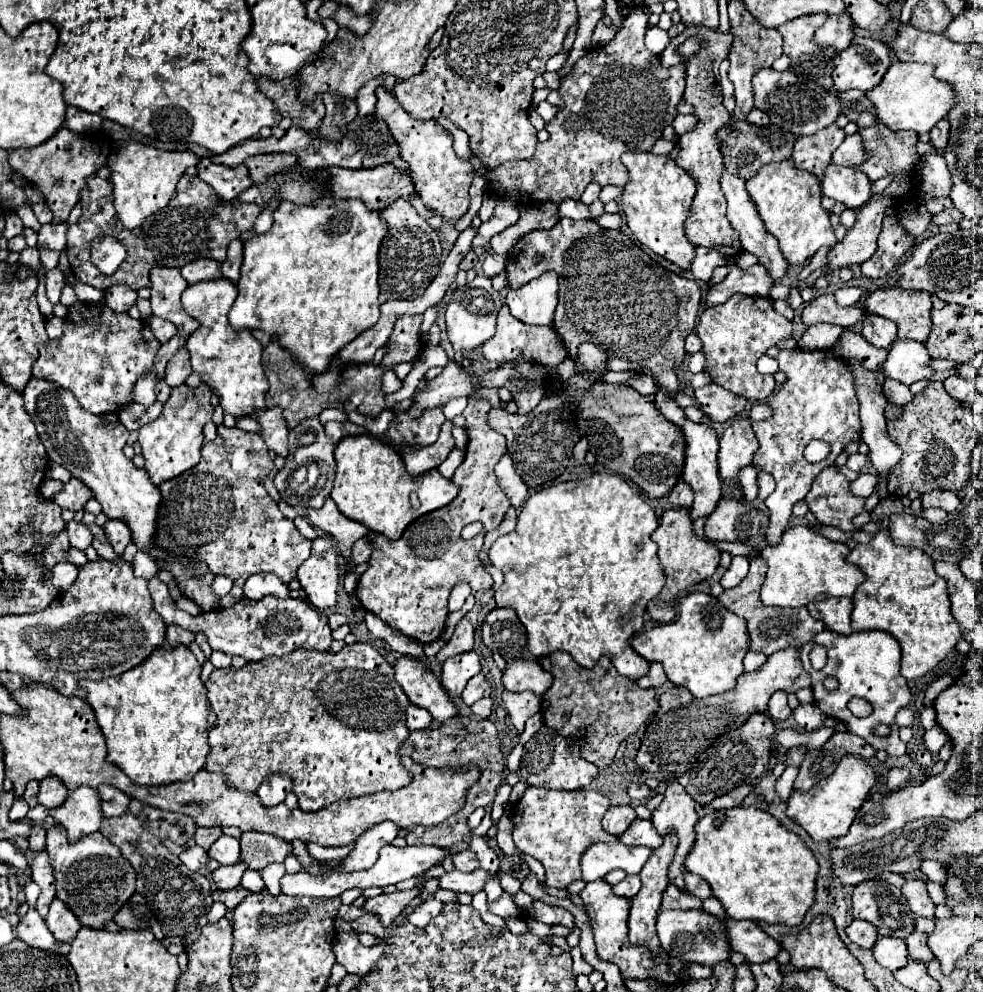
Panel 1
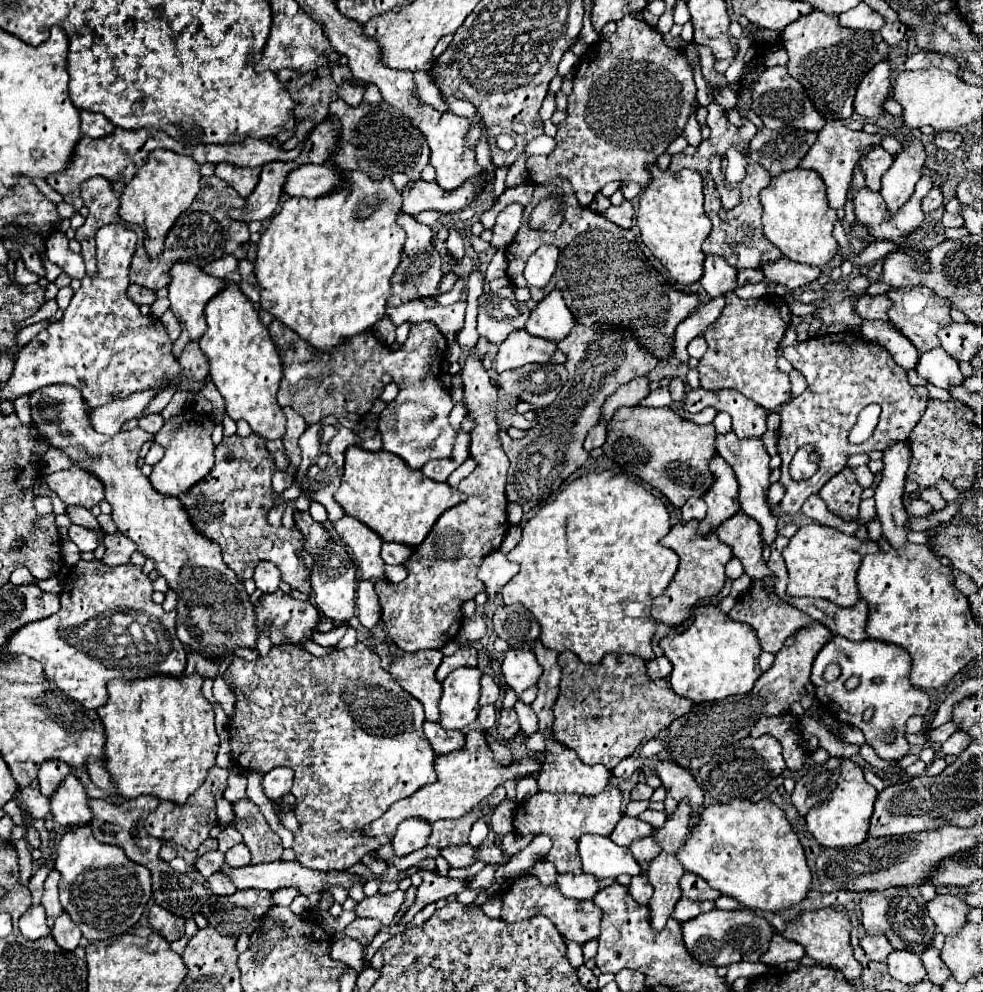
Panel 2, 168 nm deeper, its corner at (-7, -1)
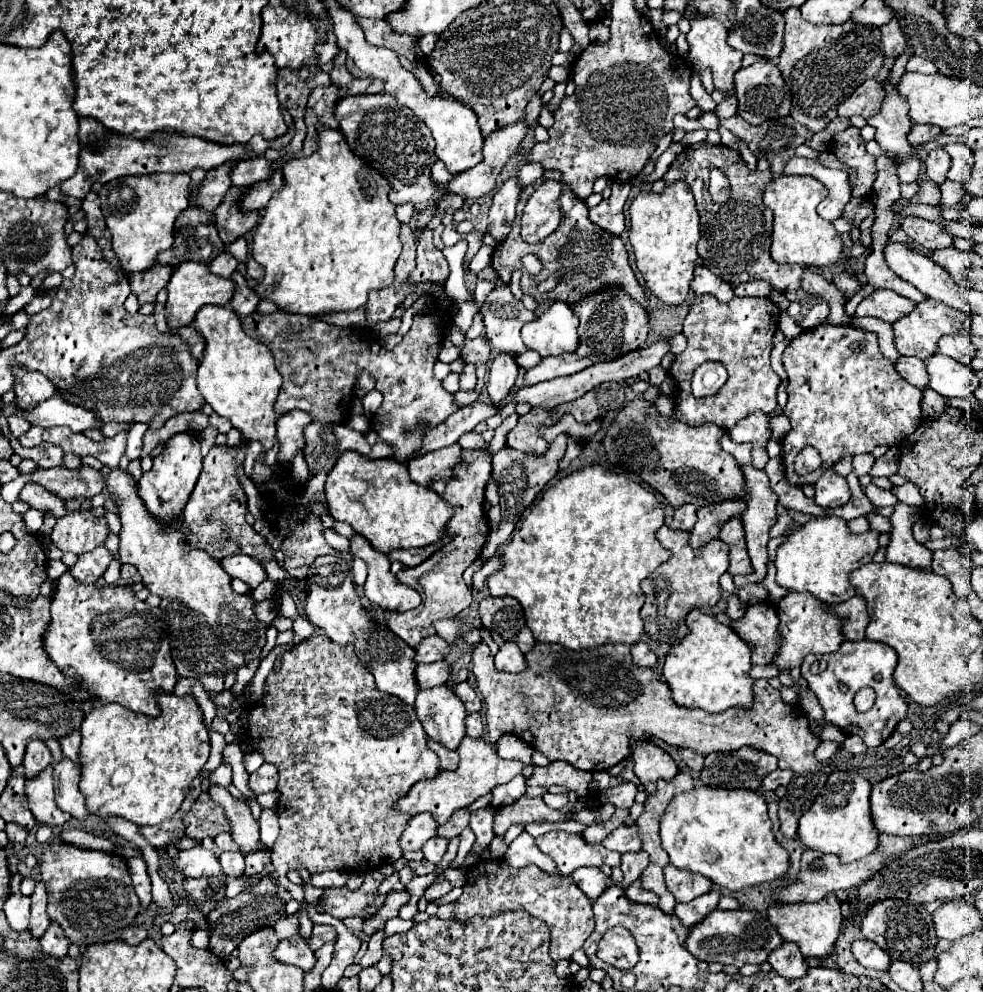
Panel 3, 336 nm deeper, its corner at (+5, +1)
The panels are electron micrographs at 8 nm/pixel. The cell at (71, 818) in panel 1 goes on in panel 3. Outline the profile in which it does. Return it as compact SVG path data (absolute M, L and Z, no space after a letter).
M46 767L40 775L26 781L26 795L28 807L34 813L38 823L46 825L64 825L70 815L62 813L54 801L54 777L52 767Z

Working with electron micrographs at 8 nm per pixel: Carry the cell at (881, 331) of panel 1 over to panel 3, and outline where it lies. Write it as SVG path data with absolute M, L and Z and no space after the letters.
M900 355L898 361L894 363L894 369L896 373L906 379L908 383L924 389L928 385L928 377L926 377L926 367L924 367L924 361L918 359L918 357L904 357Z

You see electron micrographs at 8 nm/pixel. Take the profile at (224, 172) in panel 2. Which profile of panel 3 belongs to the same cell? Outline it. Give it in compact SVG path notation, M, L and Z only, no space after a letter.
M264 157L238 161L234 165L234 169L230 169L230 181L232 181L234 187L248 187L252 183L264 181L270 175L272 175L270 163Z

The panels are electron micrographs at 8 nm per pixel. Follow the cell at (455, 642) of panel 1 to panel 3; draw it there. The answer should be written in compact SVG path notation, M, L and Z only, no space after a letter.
M446 659L436 661L436 663L428 663L428 665L418 665L416 667L416 681L418 681L420 689L430 689L430 687L446 683L450 677L450 671L452 669Z

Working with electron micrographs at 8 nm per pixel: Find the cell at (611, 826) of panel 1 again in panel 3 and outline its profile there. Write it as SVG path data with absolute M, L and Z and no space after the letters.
M620 825L614 829L608 837L602 841L604 847L614 849L618 853L630 853L630 851L640 851L640 837L638 837L638 827L636 825Z

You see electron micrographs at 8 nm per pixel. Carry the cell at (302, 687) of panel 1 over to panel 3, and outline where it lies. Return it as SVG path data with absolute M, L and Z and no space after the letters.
M324 635L310 637L282 655L280 669L266 677L266 693L248 709L248 721L252 749L260 751L264 761L276 765L280 771L280 801L276 807L280 835L272 849L272 865L280 886L302 903L298 910L299 934L307 938L314 923L306 911L304 889L289 881L288 871L304 867L308 873L322 873L328 869L356 869L356 873L368 873L386 859L402 857L398 837L410 815L398 813L392 807L414 783L432 779L438 773L438 755L428 749L426 733L414 707L394 695L382 693L374 685L374 677L360 665L352 645L336 645Z

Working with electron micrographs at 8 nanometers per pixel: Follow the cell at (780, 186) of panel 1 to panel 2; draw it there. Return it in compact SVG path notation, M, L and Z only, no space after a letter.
M792 169L774 177L762 191L760 201L764 205L764 231L774 247L790 261L822 267L834 259L838 241L832 235L836 223L836 211L828 207L826 185L818 173L808 169Z

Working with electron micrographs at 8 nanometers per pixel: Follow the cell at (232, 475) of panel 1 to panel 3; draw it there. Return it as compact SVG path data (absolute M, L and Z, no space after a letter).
M240 441L236 447L228 447L228 445L214 445L208 455L204 457L204 469L200 473L200 479L184 507L184 523L190 529L190 541L198 547L204 549L210 557L214 557L214 561L224 561L226 557L232 557L234 553L244 553L250 555L262 563L266 561L274 561L274 551L272 547L266 543L266 539L262 535L258 535L254 531L252 525L246 523L246 509L248 509L248 501L246 501L246 493L238 481L236 471L242 467L244 463L244 455L248 451L248 441Z

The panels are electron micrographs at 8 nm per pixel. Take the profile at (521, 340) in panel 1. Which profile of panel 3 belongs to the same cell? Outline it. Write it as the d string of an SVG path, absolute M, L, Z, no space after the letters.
M498 353L492 359L490 371L488 371L488 383L486 383L486 391L492 403L500 403L508 395L508 391L512 389L518 377L518 371L520 371L520 365L516 363L516 355Z

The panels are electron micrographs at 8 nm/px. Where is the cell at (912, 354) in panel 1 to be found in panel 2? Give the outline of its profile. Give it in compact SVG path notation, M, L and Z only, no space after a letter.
M942 347L922 353L916 371L920 373L920 377L928 379L932 385L942 389L952 389L964 383L964 375L960 373L958 361L952 359Z

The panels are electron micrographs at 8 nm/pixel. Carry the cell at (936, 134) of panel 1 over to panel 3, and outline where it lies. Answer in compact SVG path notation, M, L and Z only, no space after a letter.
M914 125L908 135L908 141L912 141L912 145L924 145L936 141L940 133L942 131L936 125Z

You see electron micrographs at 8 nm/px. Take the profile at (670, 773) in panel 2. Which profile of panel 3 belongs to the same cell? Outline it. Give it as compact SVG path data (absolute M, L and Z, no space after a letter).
M632 741L632 759L634 773L648 795L656 793L656 783L660 779L670 781L678 775L678 765L674 759L652 741Z

